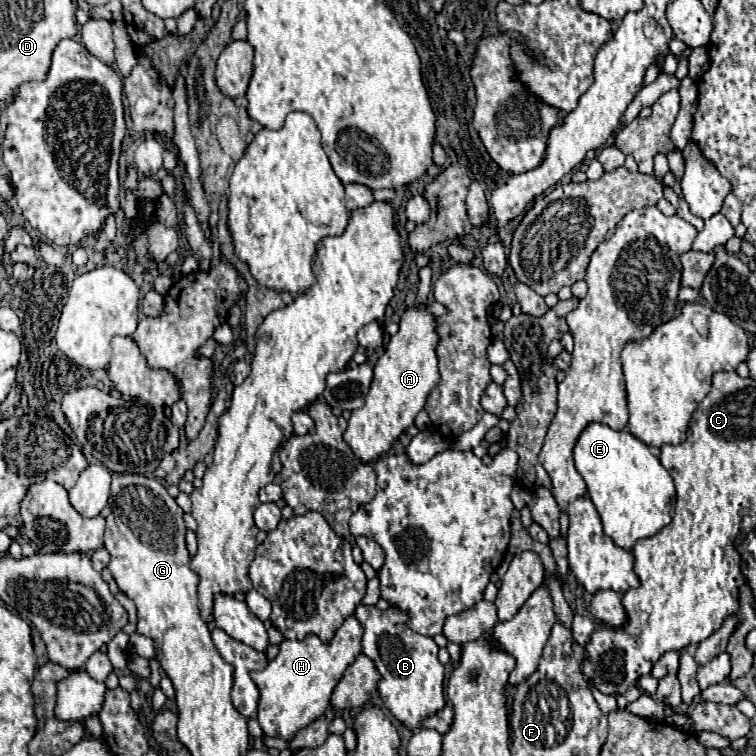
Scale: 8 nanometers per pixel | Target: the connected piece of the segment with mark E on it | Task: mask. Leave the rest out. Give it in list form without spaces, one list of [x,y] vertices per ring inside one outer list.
[[[589,424],[575,444],[573,458],[575,458],[577,472],[581,474],[581,478],[587,484],[587,496],[591,498],[593,506],[597,508],[597,512],[603,520],[605,534],[619,548],[631,550],[637,540],[657,534],[663,526],[667,526],[671,522],[671,512],[673,512],[671,508],[675,504],[673,480],[671,480],[669,472],[661,466],[659,458],[651,454],[649,446],[643,444],[641,440],[637,440],[631,432],[627,432],[627,430],[615,432],[605,424]]]

